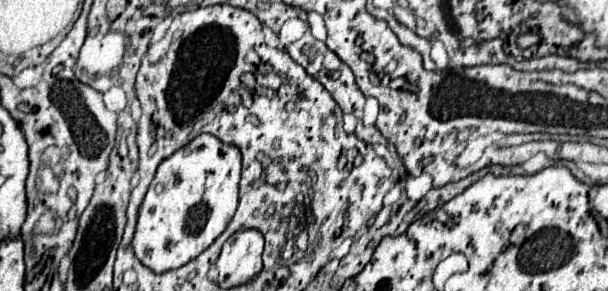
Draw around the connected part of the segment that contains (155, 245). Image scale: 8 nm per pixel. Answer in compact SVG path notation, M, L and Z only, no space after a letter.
M198 135L184 149L164 159L140 207L132 241L142 265L154 273L178 269L196 259L220 237L240 197L240 151L212 135Z

